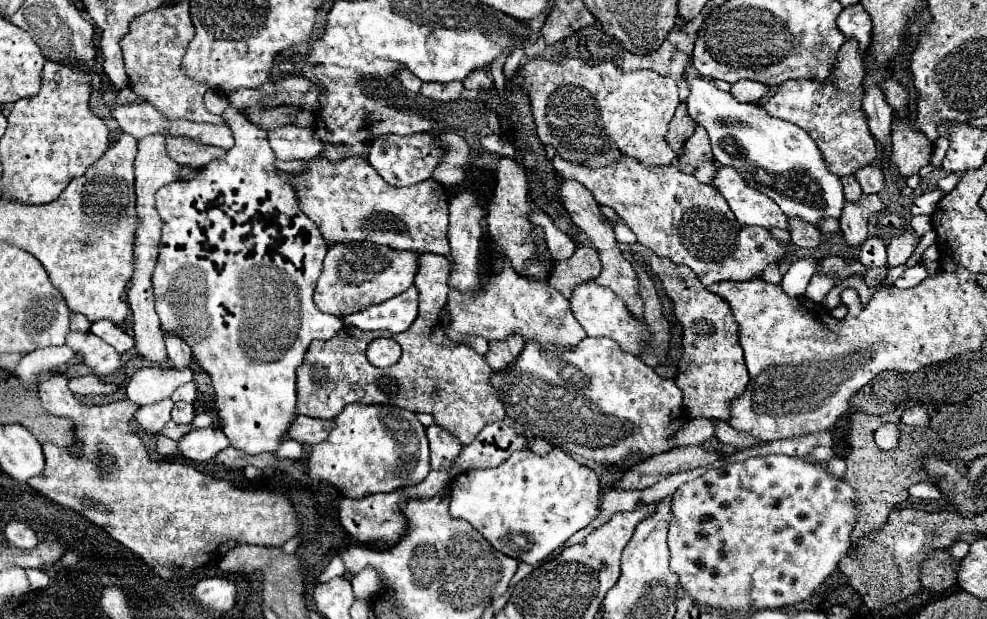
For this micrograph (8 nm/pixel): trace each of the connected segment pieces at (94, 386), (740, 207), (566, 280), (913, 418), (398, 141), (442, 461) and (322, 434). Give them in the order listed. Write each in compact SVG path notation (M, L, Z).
M87 374L87 376L79 376L79 378L71 378L69 390L73 394L83 394L83 396L87 396L87 394L113 394L117 390L117 386L103 382L93 374Z
M719 166L711 186L727 200L735 218L743 226L761 226L761 228L781 228L791 230L789 218L779 210L771 198L743 182L743 176L731 166Z
M581 246L575 250L575 254L567 260L555 262L549 282L555 286L565 298L571 296L573 288L585 280L595 280L601 272L601 260L597 256L595 248Z
M915 406L915 408L907 410L907 412L901 416L901 422L903 422L903 424L909 424L909 426L927 426L929 416L927 416L925 408Z
M425 132L411 134L411 136L387 134L387 136L375 138L371 142L369 164L391 186L411 186L411 184L419 184L419 182L431 178L442 154L443 146L435 142L433 134L425 134Z
M435 424L427 428L427 438L431 450L431 470L451 470L451 464L463 446L457 442L457 438Z
M297 416L289 428L289 438L299 444L317 444L327 440L333 420L315 420L309 416Z

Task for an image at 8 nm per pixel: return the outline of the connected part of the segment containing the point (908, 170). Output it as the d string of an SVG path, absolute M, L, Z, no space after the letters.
M897 122L891 130L892 156L891 162L904 177L918 174L921 168L930 163L934 150L923 134L911 130L907 124Z

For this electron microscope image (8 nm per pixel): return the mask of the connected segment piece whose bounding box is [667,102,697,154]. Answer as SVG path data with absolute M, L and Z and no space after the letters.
M681 102L681 104L677 106L677 112L675 112L675 116L673 116L671 124L669 124L669 130L667 130L667 142L669 142L669 146L671 146L677 154L681 154L683 142L693 134L695 126L697 126L697 124L695 124L693 118L689 118L689 114L687 114L685 102Z

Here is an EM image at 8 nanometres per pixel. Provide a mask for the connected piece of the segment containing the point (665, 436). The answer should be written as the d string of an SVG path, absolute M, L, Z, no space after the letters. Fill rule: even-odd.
M587 336L571 352L529 342L511 368L491 374L491 384L507 416L529 434L605 466L633 466L671 450L675 432L687 424L683 392L675 380L657 376L609 338Z

